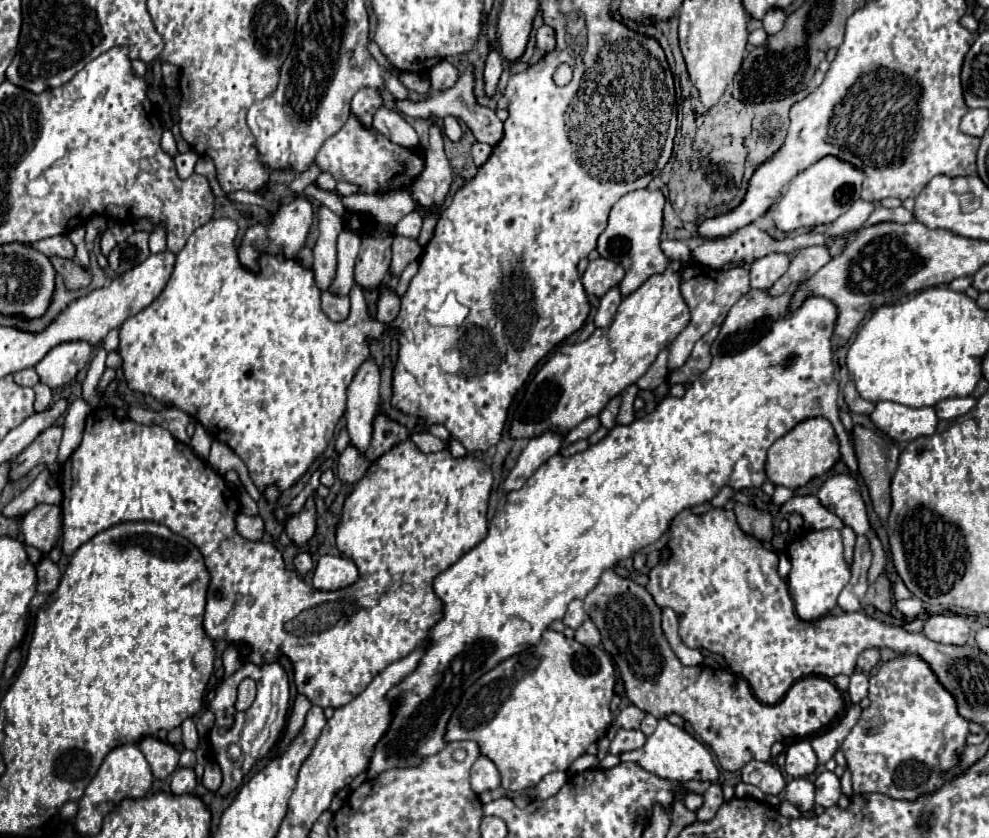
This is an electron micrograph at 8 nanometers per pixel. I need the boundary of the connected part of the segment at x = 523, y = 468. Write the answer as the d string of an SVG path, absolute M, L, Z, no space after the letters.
M545 432L545 436L537 436L537 440L529 440L529 444L521 452L515 468L509 472L507 480L503 482L503 494L519 490L527 482L527 478L545 460L549 460L549 456L559 452L561 440L563 440L563 436L553 436L553 432Z

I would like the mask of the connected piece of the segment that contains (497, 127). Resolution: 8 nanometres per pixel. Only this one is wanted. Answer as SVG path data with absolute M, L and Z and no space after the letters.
M467 68L467 72L457 80L457 84L445 92L437 92L435 96L427 96L425 100L419 100L419 102L413 102L413 100L395 100L395 108L411 118L445 118L445 116L455 116L455 118L461 118L465 120L465 124L473 130L477 142L485 142L489 146L495 146L501 136L503 136L503 122L495 116L493 110L489 108L483 108L475 102L473 98L473 68Z

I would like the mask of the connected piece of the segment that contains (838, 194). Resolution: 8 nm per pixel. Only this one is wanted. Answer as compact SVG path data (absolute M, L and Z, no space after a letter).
M823 156L807 170L801 170L787 186L783 196L771 208L771 218L779 230L791 232L801 226L813 224L829 224L837 220L841 214L849 210L849 206L861 196L861 184L865 180L865 172L857 166L837 158L837 156Z

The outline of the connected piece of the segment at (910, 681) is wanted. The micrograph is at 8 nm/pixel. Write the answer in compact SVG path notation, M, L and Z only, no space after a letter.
M899 654L889 662L883 662L879 672L869 678L871 706L861 712L861 718L841 744L851 772L855 794L885 794L899 800L917 800L919 796L933 794L945 782L945 774L953 770L961 760L961 748L969 736L969 722L959 714L953 694L939 682L931 666L917 654Z

